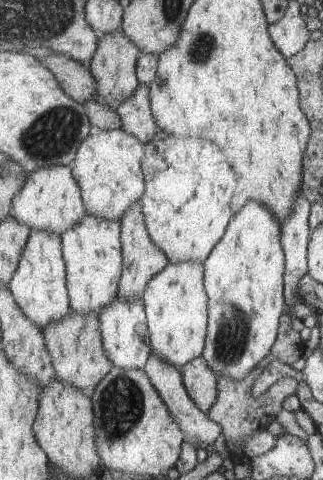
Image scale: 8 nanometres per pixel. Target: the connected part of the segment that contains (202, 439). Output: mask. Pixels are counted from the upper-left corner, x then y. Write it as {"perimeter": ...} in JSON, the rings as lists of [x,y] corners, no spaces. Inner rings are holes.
{"perimeter":[[[154,352],[149,356],[144,369],[149,374],[152,384],[159,390],[160,396],[165,400],[176,422],[183,428],[186,440],[194,446],[196,450],[198,448],[208,450],[208,448],[212,447],[214,442],[222,436],[223,428],[209,417],[209,413],[205,413],[193,401],[193,398],[186,388],[181,369],[160,358]]]}

